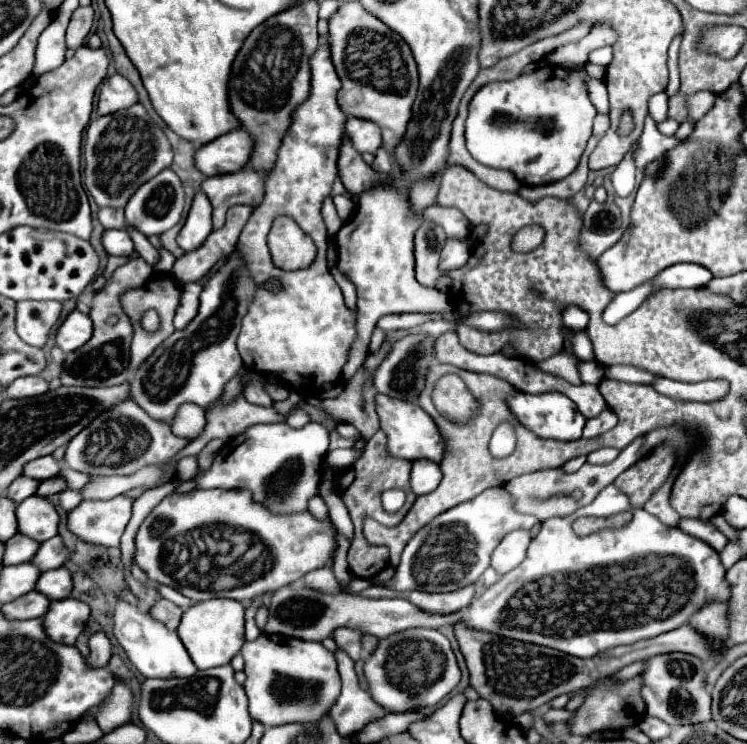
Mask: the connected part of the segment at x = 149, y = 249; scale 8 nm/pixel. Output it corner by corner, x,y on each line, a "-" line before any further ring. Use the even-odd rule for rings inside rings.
126,227
126,231
130,233
130,237
132,237
132,241
134,241
134,247
136,247
136,253
148,263
148,265
156,265
158,261
160,261
160,253
158,253
158,249
154,249
152,245
150,245
150,241
146,239
146,235
142,235
142,233
138,233
136,229
132,229
132,227

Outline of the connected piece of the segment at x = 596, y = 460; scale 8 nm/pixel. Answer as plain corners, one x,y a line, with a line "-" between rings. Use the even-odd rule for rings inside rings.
602,447
602,449
596,449
596,451
588,453
588,455
586,455
586,461
592,463
592,465
604,465
604,463
614,461
614,459
618,457
618,453
620,453
620,451
612,449
612,447

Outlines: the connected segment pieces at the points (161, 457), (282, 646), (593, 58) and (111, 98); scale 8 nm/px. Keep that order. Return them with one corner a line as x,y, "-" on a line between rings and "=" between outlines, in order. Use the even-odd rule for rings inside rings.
124,399
110,409
102,411
84,431
78,433
68,445
64,463
76,471
88,475
132,475
146,465
164,465
180,449
188,445
188,439
180,439
170,431
170,425
152,421
144,409
132,399
=
266,635
248,641
242,647
248,675
244,689
250,699
250,717
266,727
284,723
316,723
330,711
340,695
340,675
334,653
318,641
300,641
294,637
=
600,47
590,53
590,63
594,63
594,65
608,67
610,61
612,61
612,47
=
112,75
102,83
100,97
98,97
98,113
110,115
120,109
132,107
138,101
138,95
130,81
120,75

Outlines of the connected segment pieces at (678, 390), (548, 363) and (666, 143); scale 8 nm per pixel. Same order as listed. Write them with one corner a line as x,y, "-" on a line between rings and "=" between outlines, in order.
658,379
652,383
652,387
658,393
664,393
668,397
676,399
686,399
686,401
718,401
726,395
728,383
714,379
714,381
704,381
704,383
680,383
680,381
670,381
670,379
=
564,351
558,353
556,357
538,361
534,365
536,365
536,369
542,369
544,373
558,375
558,377
566,379
568,383
582,383
580,381
580,375
578,375
578,369
576,369
576,361
572,357
568,357
=
648,115
646,125
644,125
644,133
640,137
640,149
634,155
636,167
646,167
654,159
662,157
676,143
680,143
680,141
678,139
664,139
664,135
656,129
656,121

